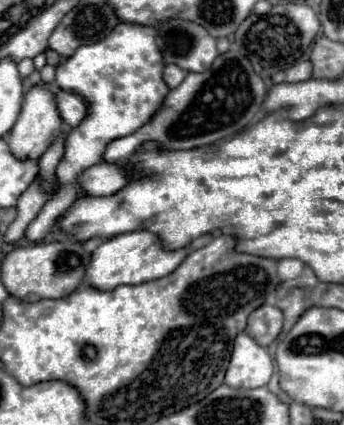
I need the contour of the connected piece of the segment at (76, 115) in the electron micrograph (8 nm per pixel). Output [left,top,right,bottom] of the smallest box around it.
[56,91,88,127]

